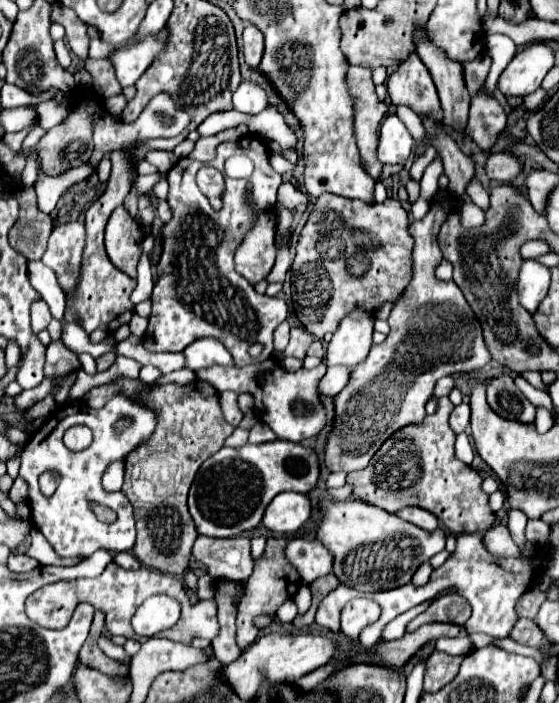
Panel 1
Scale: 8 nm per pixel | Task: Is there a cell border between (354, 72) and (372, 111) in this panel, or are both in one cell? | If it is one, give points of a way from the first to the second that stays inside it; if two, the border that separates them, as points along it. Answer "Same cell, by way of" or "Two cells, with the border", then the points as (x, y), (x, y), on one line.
Same cell, by way of (364, 91)

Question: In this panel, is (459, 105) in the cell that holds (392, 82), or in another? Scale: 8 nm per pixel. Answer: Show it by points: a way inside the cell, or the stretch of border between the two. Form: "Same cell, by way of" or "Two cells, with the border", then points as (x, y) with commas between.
Two cells, with the border (416, 54), (429, 70), (435, 84), (443, 110), (442, 124)

